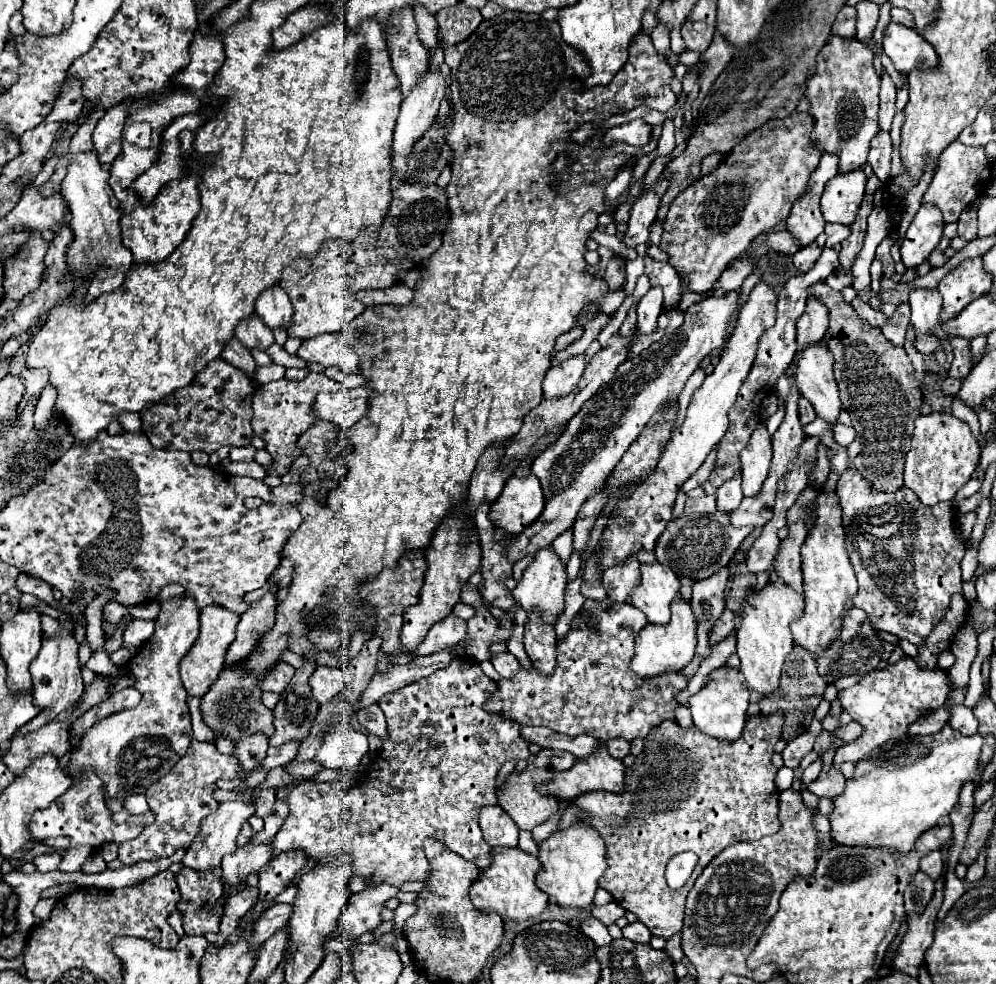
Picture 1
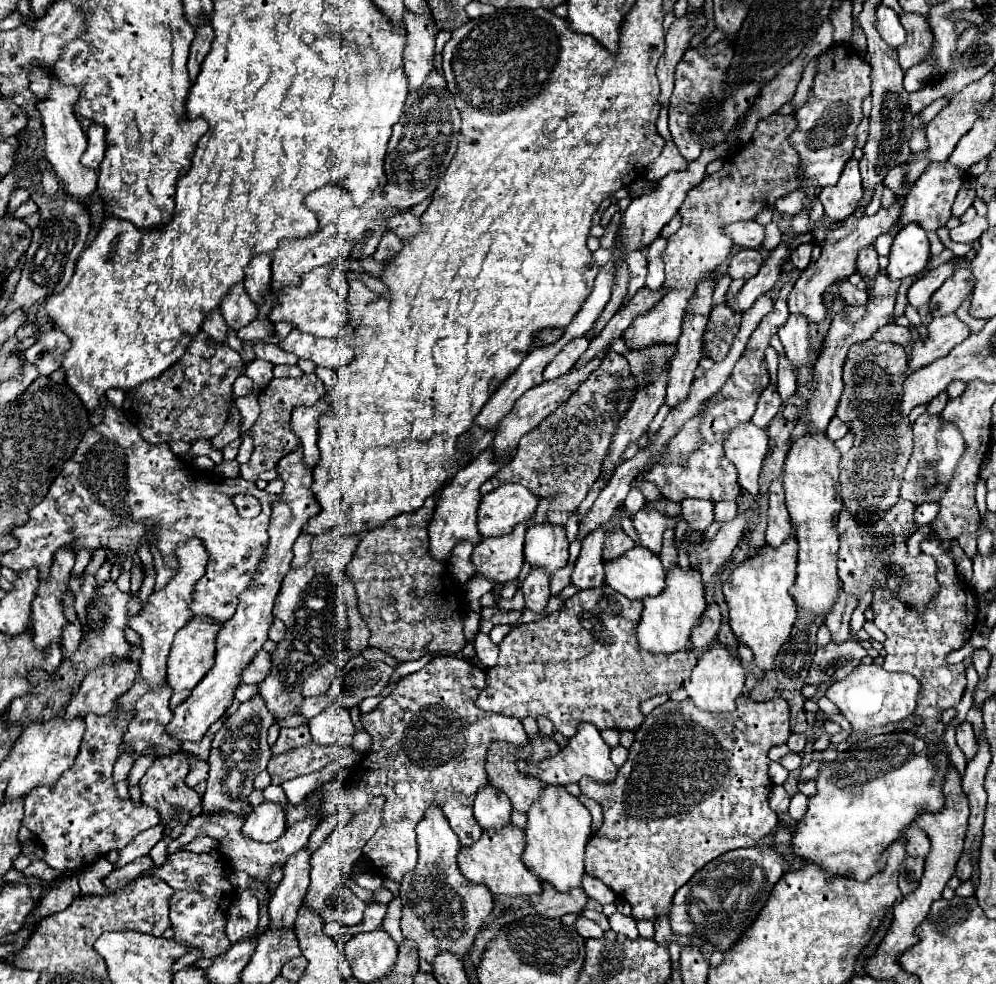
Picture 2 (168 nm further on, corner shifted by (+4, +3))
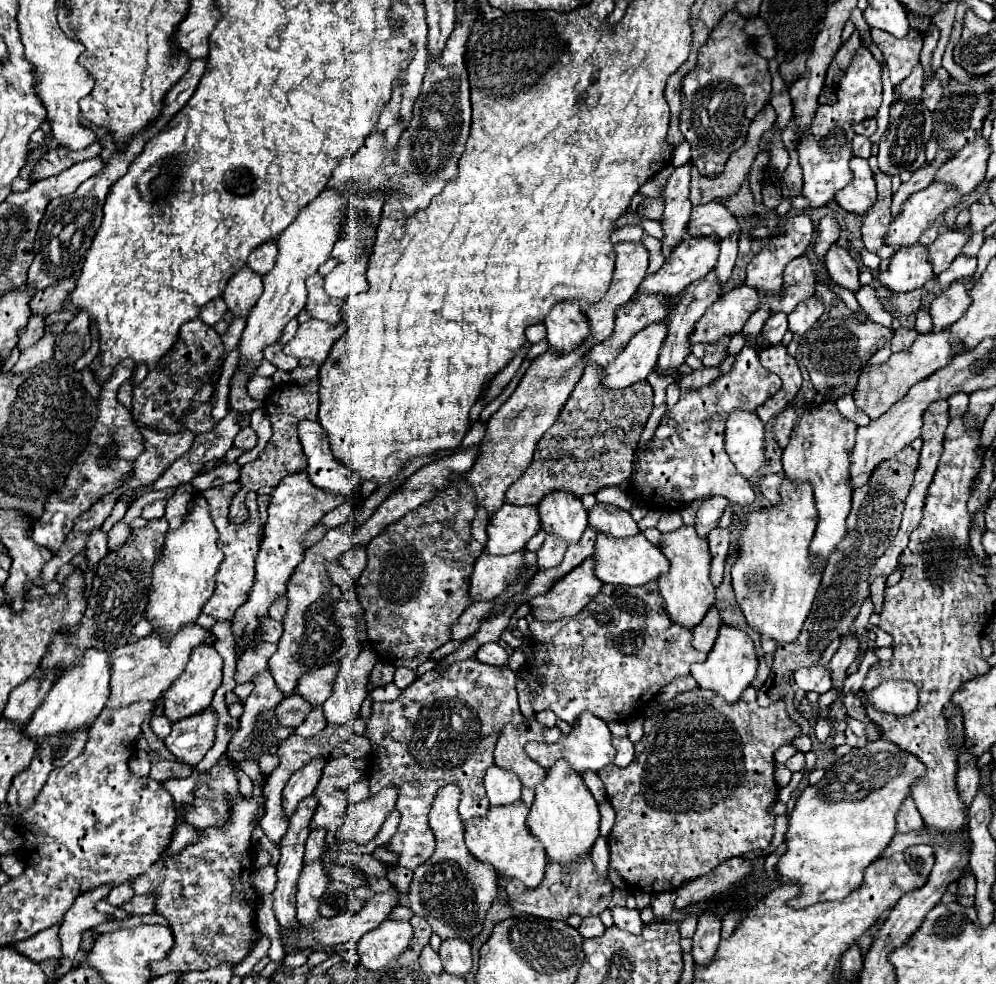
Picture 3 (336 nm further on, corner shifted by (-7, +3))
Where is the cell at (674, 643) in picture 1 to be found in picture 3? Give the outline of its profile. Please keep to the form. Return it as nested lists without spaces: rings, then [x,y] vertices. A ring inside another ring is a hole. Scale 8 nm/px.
[[[682,526],[676,532],[662,536],[660,550],[670,560],[670,572],[658,578],[658,590],[664,598],[666,614],[678,626],[692,630],[706,616],[706,612],[714,606],[716,588],[710,582],[710,550],[704,538],[698,538],[694,526]]]

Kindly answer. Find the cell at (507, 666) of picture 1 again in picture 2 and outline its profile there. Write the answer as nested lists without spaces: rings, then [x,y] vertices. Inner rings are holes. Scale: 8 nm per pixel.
[[[479,632],[475,636],[475,642],[473,642],[473,648],[479,656],[479,660],[487,666],[487,668],[493,668],[497,664],[497,656],[499,656],[499,648],[491,642],[491,638],[483,632]]]

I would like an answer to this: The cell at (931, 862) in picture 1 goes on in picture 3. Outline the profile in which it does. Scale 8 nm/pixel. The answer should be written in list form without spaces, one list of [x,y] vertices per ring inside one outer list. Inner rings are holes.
[[[908,798],[908,800],[902,804],[902,808],[900,808],[898,816],[896,816],[896,822],[898,822],[896,828],[898,828],[898,832],[902,832],[902,834],[910,834],[910,832],[920,832],[920,830],[922,830],[924,822],[922,822],[920,812],[916,810],[916,804],[912,802],[912,798]]]

